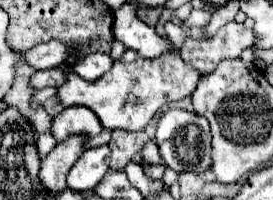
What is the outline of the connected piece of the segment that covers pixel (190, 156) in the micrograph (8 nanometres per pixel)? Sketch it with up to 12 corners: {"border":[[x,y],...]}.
{"border":[[162,113],[156,145],[176,173],[210,169],[208,121]]}

